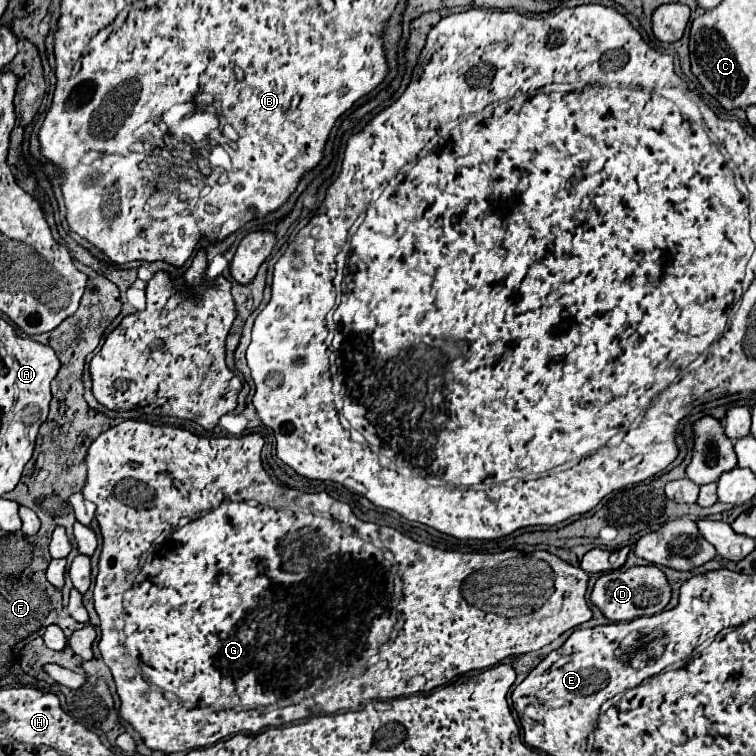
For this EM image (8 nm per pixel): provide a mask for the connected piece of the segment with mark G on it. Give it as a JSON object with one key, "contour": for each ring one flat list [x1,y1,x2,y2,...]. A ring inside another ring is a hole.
{"contour":[[125,420,125,422,121,422,121,424,117,424,117,426,113,426,113,428,109,428,109,430,107,430,107,432,103,432,103,434,101,434,101,436,99,436,99,438,97,438,97,440,95,440,95,442,93,442,93,444,91,444,91,446,89,446,89,454,87,454,87,468,89,468,89,476,87,476,87,484,85,484,85,488,83,488,83,496,85,496,85,498,87,498,87,500,91,500,91,502,95,502,95,504,97,504,97,514,95,514,95,518,97,518,97,522,99,522,99,528,101,528,101,534,103,534,103,550,101,550,101,558,99,558,99,576,97,576,97,582,95,582,95,590,93,590,93,594,95,594,95,596,93,596,93,602,95,602,95,610,97,610,97,614,99,614,99,618,101,618,101,630,103,630,103,636,101,636,101,642,99,642,99,650,101,650,101,654,103,654,103,660,105,660,105,664,107,664,107,666,109,666,109,668,111,668,111,672,113,672,113,678,115,678,115,684,117,684,117,694,119,694,119,698,121,698,121,710,119,710,119,714,121,714,121,718,125,718,125,720,127,720,127,722,129,722,129,724,131,724,131,726,133,726,133,728,135,728,135,730,137,730,137,732,139,732,139,734,141,734,141,736,143,736,143,740,145,740,145,744,147,744,147,746,149,746,149,748,151,748,151,750,159,750,159,752,167,752,167,754,169,754,169,752,187,752,187,750,195,750,195,748,203,748,203,746,213,746,213,744,215,744,215,742,219,742,219,740,223,740,223,738,227,738,227,736,231,736,231,734,239,734,239,732,251,732,251,734,257,734,257,732,259,732,259,730,263,730,263,728,267,728,267,726,283,726,283,724,289,724,289,722,295,722,295,720,303,720,303,718,309,718,309,716,317,716,317,714,321,714,321,712,323,712,323,714,336,714,336,713,339,713,339,712,346,712,346,711,351,711,351,710,357,710,357,709,358,709,358,708,359,708,359,704,363,704,363,702,367,702,367,701,371,701,371,700,395,700,395,698,401,698,401,696,411,696,411,694,417,694,417,692,431,692,431,690,435,690,435,688,439,688,439,686,445,686,445,684,449,684,449,682,451,682,451,680,453,680,453,678,457,678,457,676,461,676,461,674,467,674,467,672,471,672,471,670,485,670,485,668,493,668,493,666,495,666,495,664,499,664,499,662,501,662,501,660,505,660,505,658,507,658,507,656,513,656,513,654,527,654,527,652,535,652,535,650,539,650,539,648,543,648,543,646,547,646,547,644,551,644,551,642,553,642,553,640,555,640,555,638,559,638,559,636,561,636,561,634,563,634,563,632,567,632,567,630,571,630,571,628,575,628,575,626,579,626,579,624,583,624,583,622,587,622,587,620,591,620,591,616,593,616,593,612,591,612,591,608,589,608,589,604,587,604,587,600,585,600,585,592,587,592,587,582,589,582,589,574,587,574,587,572,583,572,583,570,581,570,581,568,575,568,575,566,571,566,571,564,567,564,567,562,563,562,563,560,561,560,561,558,557,558,557,556,553,556,553,554,549,554,549,552,543,552,543,550,539,550,539,552,535,552,535,558,537,558,537,560,535,560,535,558,533,558,533,556,519,556,519,552,517,552,517,550,505,550,505,552,499,552,499,554,491,554,491,556,489,556,489,554,465,554,465,552,453,552,453,550,439,550,439,548,433,548,433,546,427,546,427,544,417,544,417,542,413,542,413,539,412,539,412,538,411,538,411,537,410,537,410,536,408,536,408,535,406,535,406,534,405,534,405,533,404,533,404,534,403,534,403,533,402,533,402,532,399,532,399,531,398,531,398,530,396,530,396,529,393,529,393,528,391,528,391,527,389,527,389,526,385,526,385,525,381,525,381,526,380,526,380,525,378,525,378,524,376,524,376,523,372,523,372,522,364,522,364,521,361,521,361,523,360,523,360,525,349,525,349,519,348,519,348,522,343,522,343,521,342,521,342,520,341,520,341,518,340,518,340,515,341,515,341,513,343,513,343,511,348,511,348,513,349,513,349,514,350,514,350,516,351,516,351,514,352,514,352,509,351,509,351,507,350,507,350,506,349,506,349,505,348,505,348,504,346,504,346,503,344,503,344,502,340,502,340,501,338,501,338,500,335,500,335,499,334,499,334,498,332,498,332,497,331,497,331,496,327,496,327,493,326,493,326,492,318,492,318,493,305,493,305,492,303,492,303,491,300,491,300,490,297,490,297,489,294,489,294,488,289,488,289,487,288,487,288,488,285,488,285,487,283,487,283,486,280,486,280,485,276,485,276,484,273,484,273,482,271,482,271,478,269,478,269,474,267,474,267,472,265,472,265,470,263,470,263,464,261,464,261,450,263,450,263,444,265,444,265,442,263,442,263,438,261,438,261,436,259,436,259,434,258,434,258,433,251,433,251,434,247,434,247,436,242,436,242,437,219,437,219,438,214,438,214,437,212,437,212,438,207,438,207,437,201,437,201,436,195,436,195,434,191,434,191,432,187,432,187,430,183,430,183,428,175,428,175,426,153,426,153,424,149,424,149,422,141,422,141,420],[181,518,197,518,197,520,193,520,193,522,191,522,191,524,187,524,187,526,183,526,183,528,177,528,177,526,179,526,179,520,181,520],[377,547,379,547,379,548,380,548,380,549,382,549,382,550,384,550,384,551,385,551,385,553,387,553,387,554,389,554,389,553,390,553,390,554,392,554,392,557,393,557,393,558,394,558,394,560,393,560,393,564,391,564,391,572,393,572,393,576,395,576,395,580,401,580,401,598,399,598,399,604,401,604,401,600,403,600,403,610,401,610,401,608,399,608,399,604,397,604,397,610,399,610,399,614,401,614,401,618,403,618,403,622,405,622,405,624,403,624,403,628,401,628,401,630,399,630,399,634,397,634,397,636,395,636,395,638,391,638,391,640,389,640,389,644,387,644,387,646,383,646,383,648,381,648,381,650,379,650,379,652,377,652,377,654,375,654,375,656,373,656,373,657,371,657,371,658,370,658,370,659,368,659,368,660,367,660,367,659,365,659,365,650,367,650,367,632,369,632,369,626,371,626,371,622,373,622,373,620,375,620,375,618,379,618,379,616,381,616,381,614,385,614,385,612,387,612,387,610,391,610,391,594,389,594,389,590,387,590,387,564,385,564,385,558,383,558,383,552,381,552,381,550,379,550,379,548,377,548],[543,560,547,560,547,564,551,564,551,570,553,570,553,572,555,572,555,592,553,592,553,594,551,594,551,596,549,596,549,598,547,598,547,602,545,602,545,604,543,604,543,606,539,606,539,608,537,608,537,610,533,610,533,612,531,612,531,614,525,614,525,616,511,616,511,618,507,618,507,616,495,616,495,614,493,614,493,612,479,612,479,608,475,608,475,606,471,606,471,604,467,604,467,602,465,602,465,600,463,600,463,594,461,594,461,584,463,584,463,580,465,580,465,578,467,578,467,576,469,576,469,574,471,574,471,572,475,572,475,568,483,568,483,564,499,564,499,566,495,566,495,568,493,568,493,570,491,570,491,576,499,576,499,578,491,578,491,590,495,590,495,588,497,588,497,586,505,586,505,584,507,584,507,586,509,586,509,584,517,584,517,576,527,576,527,566,531,566,531,568,539,568,539,566,541,566,541,564,543,564],[137,568,141,568,141,572,139,572,139,574,137,574,137,578,135,578,135,586,133,586,133,588,131,588,131,590,127,590,127,580,125,580,125,578,127,578,127,574,129,574,129,572,133,572,133,570,137,570],[183,700,185,700,185,702,191,702,191,704,193,704,193,708,187,708,187,706,185,706,185,702,183,702]]}

